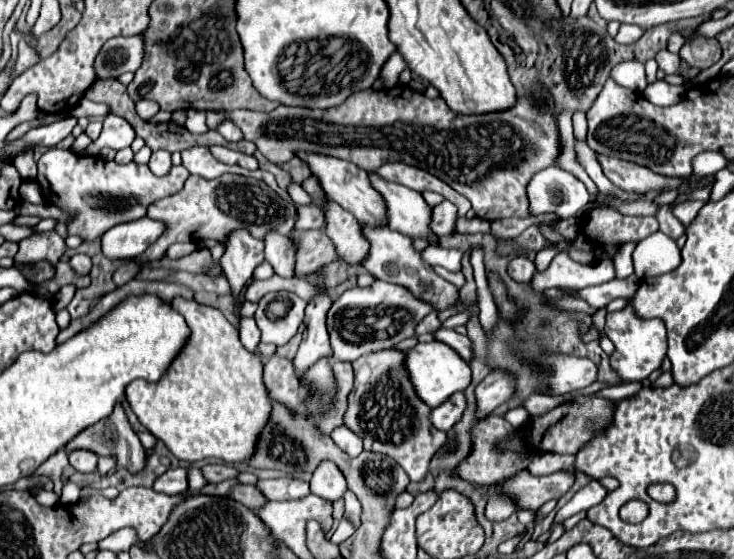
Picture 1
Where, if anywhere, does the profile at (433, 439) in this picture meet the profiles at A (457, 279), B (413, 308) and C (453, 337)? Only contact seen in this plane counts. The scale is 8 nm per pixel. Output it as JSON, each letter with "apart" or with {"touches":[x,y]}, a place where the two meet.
{"A":"apart","B":{"touches":[371,352]},"C":"apart"}

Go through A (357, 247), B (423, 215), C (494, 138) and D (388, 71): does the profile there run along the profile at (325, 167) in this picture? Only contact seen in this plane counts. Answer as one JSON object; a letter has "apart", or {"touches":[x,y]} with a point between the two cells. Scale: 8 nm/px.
{"A":{"touches":[345,210]},"B":{"touches":[381,195]},"C":{"touches":[336,158]},"D":"apart"}

